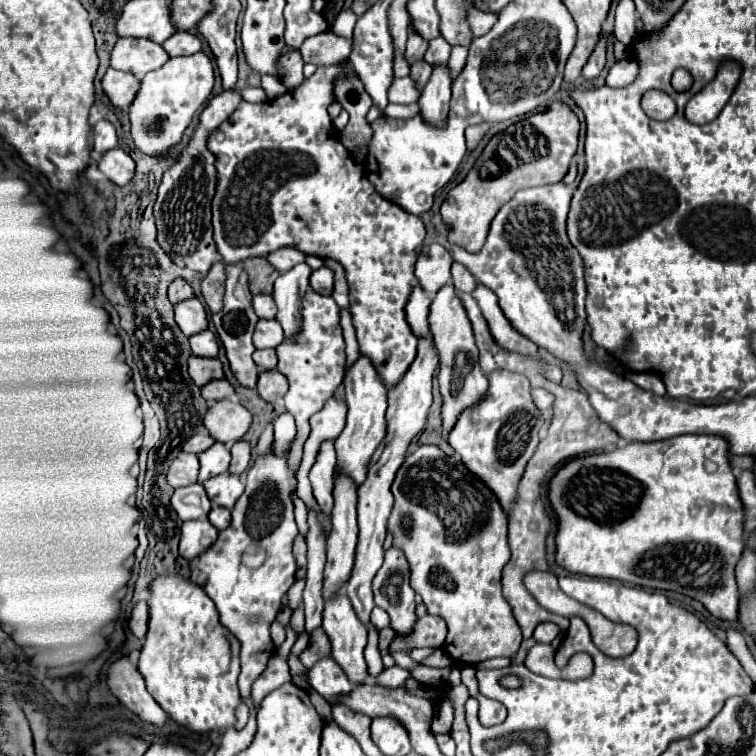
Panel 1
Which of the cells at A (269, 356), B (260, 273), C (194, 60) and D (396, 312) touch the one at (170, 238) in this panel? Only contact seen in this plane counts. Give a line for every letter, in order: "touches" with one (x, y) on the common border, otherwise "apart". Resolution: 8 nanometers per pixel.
A: apart
B: apart
C: touches (205, 103)
D: touches (217, 180)

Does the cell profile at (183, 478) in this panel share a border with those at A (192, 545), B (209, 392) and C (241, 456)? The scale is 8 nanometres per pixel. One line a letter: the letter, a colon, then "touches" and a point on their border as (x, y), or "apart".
A: apart
B: apart
C: apart

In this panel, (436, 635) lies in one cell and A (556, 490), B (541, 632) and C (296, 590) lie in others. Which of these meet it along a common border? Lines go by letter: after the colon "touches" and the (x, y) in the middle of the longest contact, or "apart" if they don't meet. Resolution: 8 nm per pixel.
A: apart
B: apart
C: apart

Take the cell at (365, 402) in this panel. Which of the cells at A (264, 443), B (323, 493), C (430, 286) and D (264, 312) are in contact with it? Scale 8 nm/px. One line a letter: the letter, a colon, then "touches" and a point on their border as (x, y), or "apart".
A: apart
B: touches (334, 457)
C: apart
D: apart

